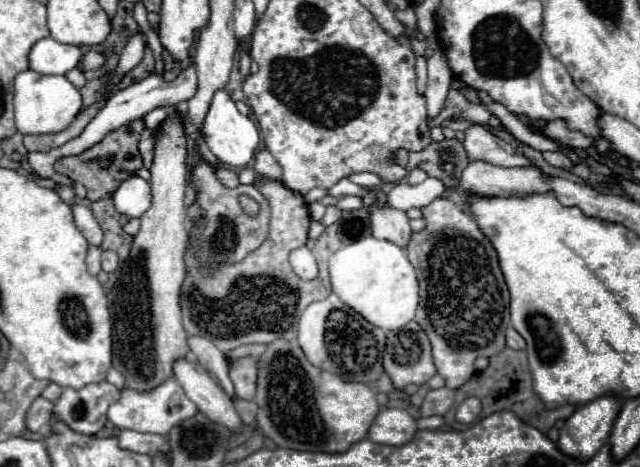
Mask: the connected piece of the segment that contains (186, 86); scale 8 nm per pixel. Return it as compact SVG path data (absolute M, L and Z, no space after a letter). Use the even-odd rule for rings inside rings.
M193 62L190 67L182 69L180 75L174 79L174 81L164 81L160 79L156 73L144 77L142 81L138 83L132 83L130 87L114 93L112 97L108 97L108 103L98 111L98 115L86 125L86 129L74 137L72 141L64 143L62 147L56 147L56 149L50 149L46 153L40 153L40 151L34 151L34 153L28 153L28 163L30 167L40 175L40 177L50 177L54 179L54 163L62 157L74 157L74 155L80 155L84 151L88 151L92 145L100 143L110 131L114 129L120 129L124 125L128 125L130 121L136 121L136 119L142 119L144 115L148 115L150 111L158 109L158 107L172 107L176 103L184 103L188 101L192 95L196 93L196 66Z

